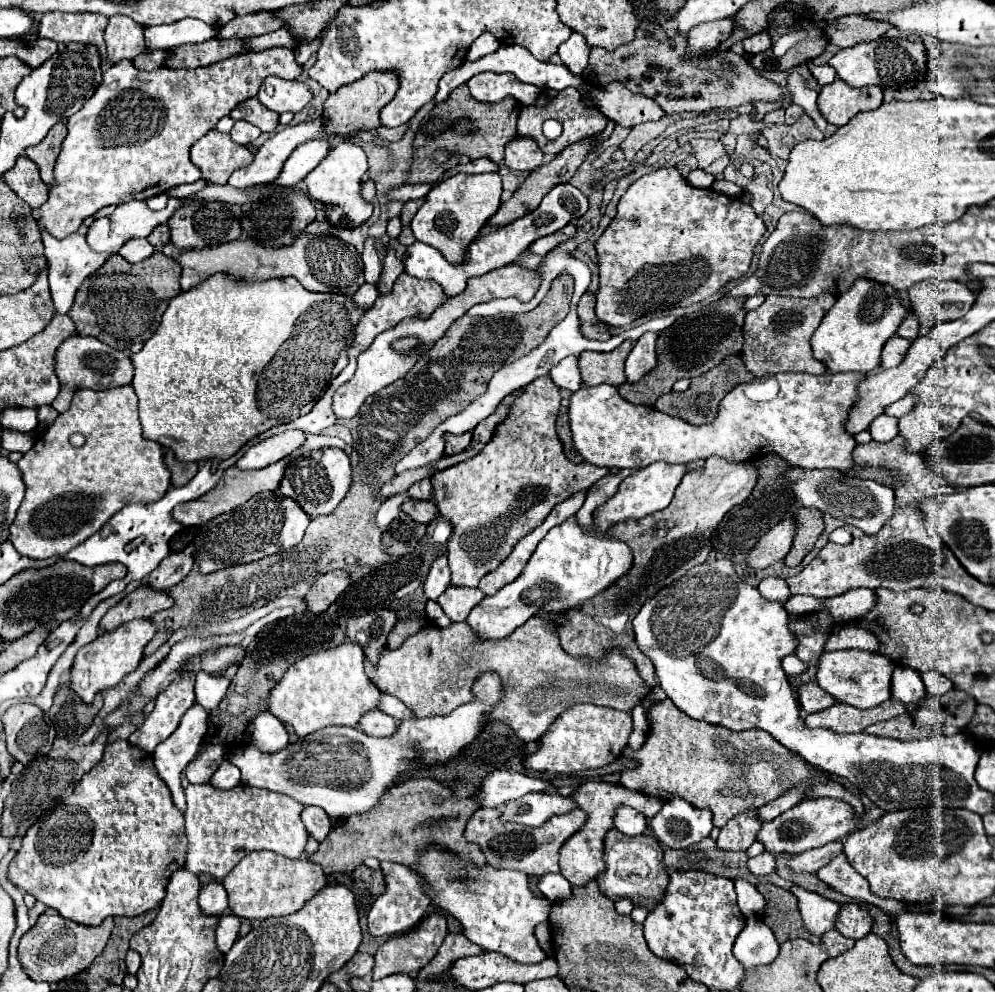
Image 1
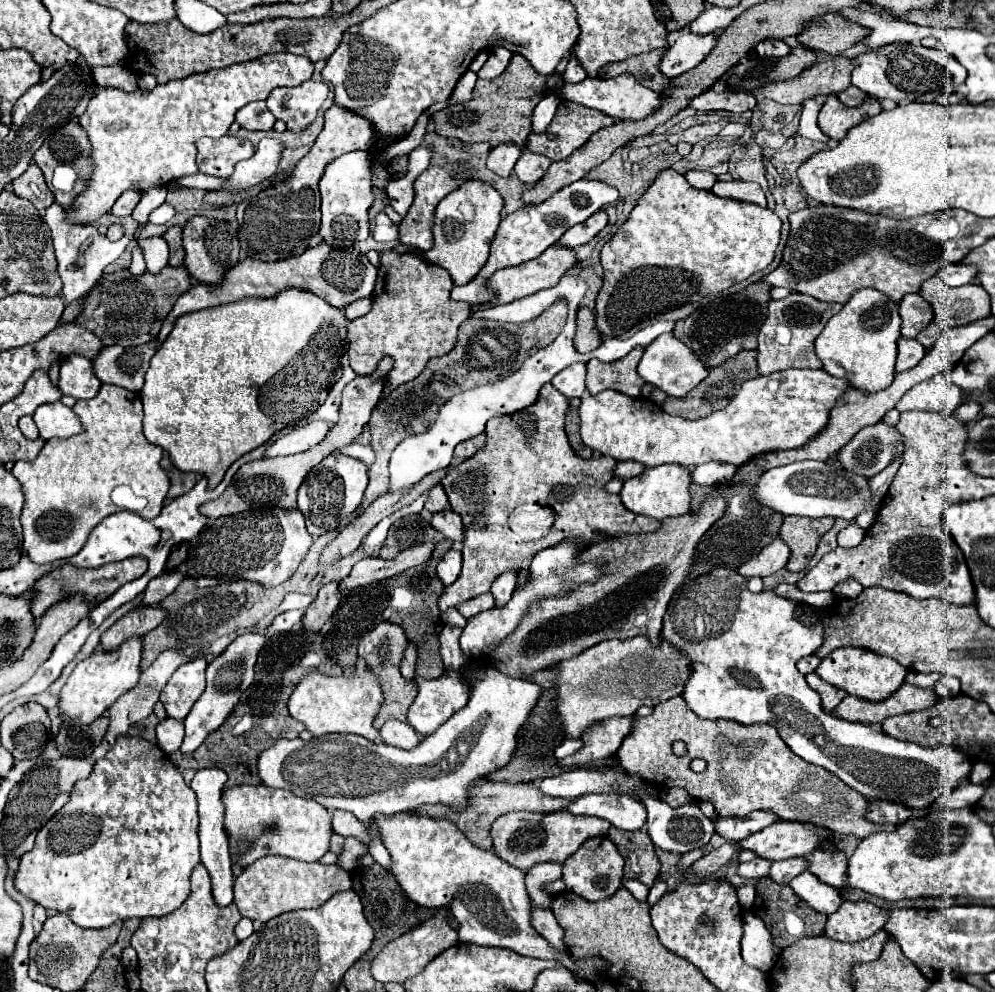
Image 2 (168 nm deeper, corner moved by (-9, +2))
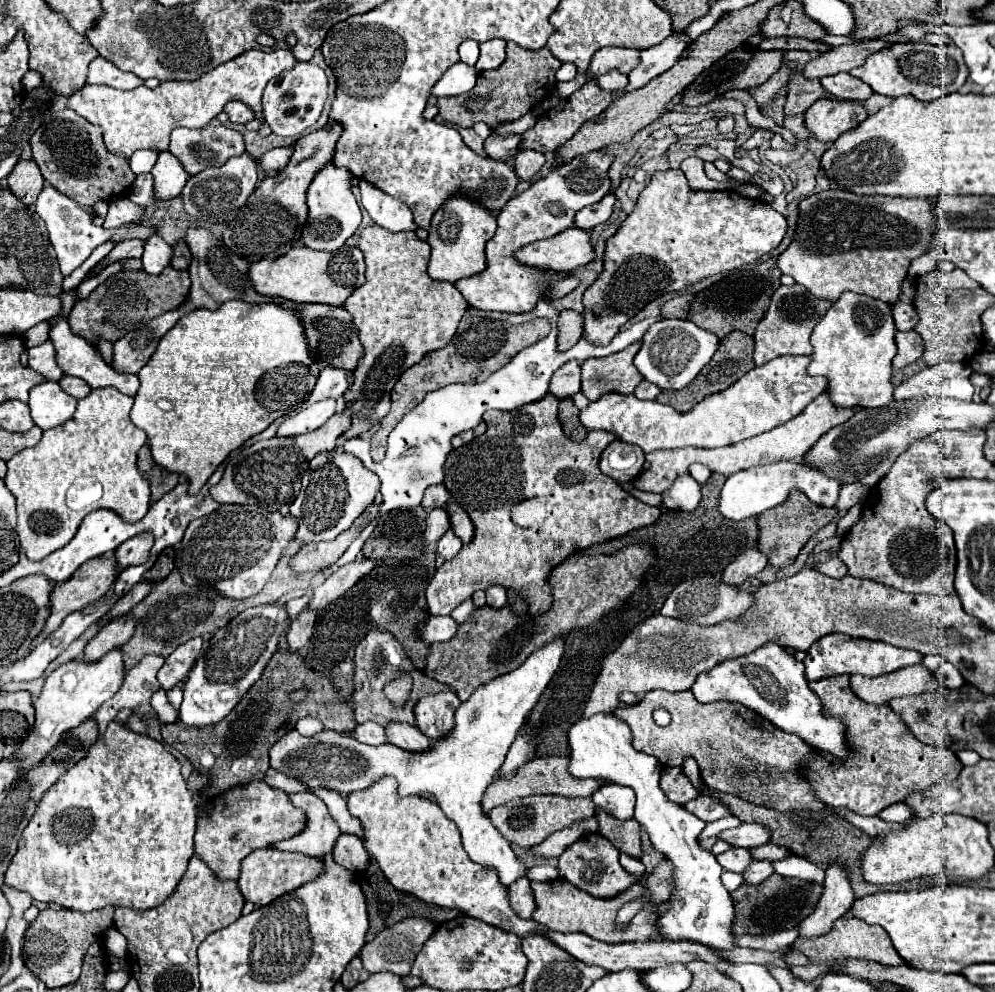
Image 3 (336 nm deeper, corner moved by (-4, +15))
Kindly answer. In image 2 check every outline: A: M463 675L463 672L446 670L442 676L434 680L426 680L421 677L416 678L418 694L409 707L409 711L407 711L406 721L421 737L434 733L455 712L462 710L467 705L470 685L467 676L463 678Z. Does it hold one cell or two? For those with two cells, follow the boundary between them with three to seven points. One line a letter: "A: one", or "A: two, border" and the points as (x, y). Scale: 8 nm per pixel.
A: one

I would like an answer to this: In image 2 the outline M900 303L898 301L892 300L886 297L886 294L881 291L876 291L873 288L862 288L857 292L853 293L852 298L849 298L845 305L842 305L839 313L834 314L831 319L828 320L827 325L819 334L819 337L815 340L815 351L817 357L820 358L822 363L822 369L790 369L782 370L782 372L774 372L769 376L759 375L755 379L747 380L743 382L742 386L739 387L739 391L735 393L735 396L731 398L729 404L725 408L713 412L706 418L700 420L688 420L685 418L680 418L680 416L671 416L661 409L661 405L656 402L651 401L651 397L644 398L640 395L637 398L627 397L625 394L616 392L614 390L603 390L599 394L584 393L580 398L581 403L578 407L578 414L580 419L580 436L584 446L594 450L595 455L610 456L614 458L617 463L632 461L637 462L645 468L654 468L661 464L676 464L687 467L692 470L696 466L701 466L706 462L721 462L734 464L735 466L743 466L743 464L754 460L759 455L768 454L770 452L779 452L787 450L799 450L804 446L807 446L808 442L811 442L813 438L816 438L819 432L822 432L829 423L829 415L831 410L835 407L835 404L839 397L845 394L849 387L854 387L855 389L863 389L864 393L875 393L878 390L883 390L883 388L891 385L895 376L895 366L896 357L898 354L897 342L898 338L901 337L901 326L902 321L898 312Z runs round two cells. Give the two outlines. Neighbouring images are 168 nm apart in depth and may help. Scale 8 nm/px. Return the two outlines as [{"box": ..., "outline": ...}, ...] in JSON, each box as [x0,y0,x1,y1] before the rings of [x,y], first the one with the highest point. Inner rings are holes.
[{"box":[815,288,901,393],"outline":[[[873,288],[853,293],[839,313],[828,320],[815,340],[815,351],[822,370],[837,378],[847,379],[850,387],[875,393],[891,385],[895,376],[897,342],[901,337],[900,303]]]},{"box":[578,369,850,470],"outline":[[[790,369],[782,370],[782,372],[774,372],[774,374],[769,376],[759,375],[755,377],[755,379],[743,382],[742,386],[739,387],[739,391],[735,393],[735,396],[731,398],[731,401],[729,401],[729,404],[727,404],[725,408],[713,412],[713,414],[710,414],[709,416],[706,416],[706,418],[702,418],[700,420],[688,420],[680,418],[680,416],[671,416],[661,409],[660,404],[651,401],[651,397],[644,398],[643,395],[633,398],[627,397],[625,394],[614,390],[603,390],[603,392],[599,392],[599,394],[586,392],[580,398],[581,403],[578,407],[580,436],[583,445],[593,449],[595,455],[610,456],[611,458],[614,458],[617,463],[632,461],[645,466],[645,468],[654,468],[655,466],[668,463],[681,465],[690,470],[695,469],[696,466],[701,466],[701,464],[705,464],[706,462],[728,463],[739,467],[754,460],[756,457],[759,457],[759,455],[768,454],[770,452],[799,450],[800,448],[807,446],[808,442],[811,442],[813,438],[816,438],[817,434],[822,432],[825,426],[827,426],[827,423],[830,421],[829,415],[831,410],[835,407],[838,398],[845,394],[849,387],[850,385],[847,379],[831,376],[831,374],[822,369]]]}]

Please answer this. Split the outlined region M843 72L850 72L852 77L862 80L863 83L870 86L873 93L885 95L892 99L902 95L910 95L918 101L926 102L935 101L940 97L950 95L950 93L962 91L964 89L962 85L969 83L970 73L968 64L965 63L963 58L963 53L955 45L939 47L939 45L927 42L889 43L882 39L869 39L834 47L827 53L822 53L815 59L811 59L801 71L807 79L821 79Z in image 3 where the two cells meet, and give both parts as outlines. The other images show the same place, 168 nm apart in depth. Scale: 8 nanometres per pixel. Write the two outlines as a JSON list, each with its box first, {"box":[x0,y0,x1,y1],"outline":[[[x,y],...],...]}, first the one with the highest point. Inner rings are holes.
[{"box":[801,39,891,79],"outline":[[[869,39],[849,45],[840,45],[827,53],[811,59],[801,71],[807,79],[821,79],[839,73],[848,73],[851,69],[864,65],[867,57],[891,45],[882,39]]]},{"box":[850,42,969,101],"outline":[[[927,42],[891,43],[866,58],[864,65],[850,70],[850,75],[870,86],[873,93],[896,99],[910,95],[918,101],[935,101],[950,93],[962,91],[962,85],[969,83],[969,67],[963,53],[955,45],[939,47]]]}]

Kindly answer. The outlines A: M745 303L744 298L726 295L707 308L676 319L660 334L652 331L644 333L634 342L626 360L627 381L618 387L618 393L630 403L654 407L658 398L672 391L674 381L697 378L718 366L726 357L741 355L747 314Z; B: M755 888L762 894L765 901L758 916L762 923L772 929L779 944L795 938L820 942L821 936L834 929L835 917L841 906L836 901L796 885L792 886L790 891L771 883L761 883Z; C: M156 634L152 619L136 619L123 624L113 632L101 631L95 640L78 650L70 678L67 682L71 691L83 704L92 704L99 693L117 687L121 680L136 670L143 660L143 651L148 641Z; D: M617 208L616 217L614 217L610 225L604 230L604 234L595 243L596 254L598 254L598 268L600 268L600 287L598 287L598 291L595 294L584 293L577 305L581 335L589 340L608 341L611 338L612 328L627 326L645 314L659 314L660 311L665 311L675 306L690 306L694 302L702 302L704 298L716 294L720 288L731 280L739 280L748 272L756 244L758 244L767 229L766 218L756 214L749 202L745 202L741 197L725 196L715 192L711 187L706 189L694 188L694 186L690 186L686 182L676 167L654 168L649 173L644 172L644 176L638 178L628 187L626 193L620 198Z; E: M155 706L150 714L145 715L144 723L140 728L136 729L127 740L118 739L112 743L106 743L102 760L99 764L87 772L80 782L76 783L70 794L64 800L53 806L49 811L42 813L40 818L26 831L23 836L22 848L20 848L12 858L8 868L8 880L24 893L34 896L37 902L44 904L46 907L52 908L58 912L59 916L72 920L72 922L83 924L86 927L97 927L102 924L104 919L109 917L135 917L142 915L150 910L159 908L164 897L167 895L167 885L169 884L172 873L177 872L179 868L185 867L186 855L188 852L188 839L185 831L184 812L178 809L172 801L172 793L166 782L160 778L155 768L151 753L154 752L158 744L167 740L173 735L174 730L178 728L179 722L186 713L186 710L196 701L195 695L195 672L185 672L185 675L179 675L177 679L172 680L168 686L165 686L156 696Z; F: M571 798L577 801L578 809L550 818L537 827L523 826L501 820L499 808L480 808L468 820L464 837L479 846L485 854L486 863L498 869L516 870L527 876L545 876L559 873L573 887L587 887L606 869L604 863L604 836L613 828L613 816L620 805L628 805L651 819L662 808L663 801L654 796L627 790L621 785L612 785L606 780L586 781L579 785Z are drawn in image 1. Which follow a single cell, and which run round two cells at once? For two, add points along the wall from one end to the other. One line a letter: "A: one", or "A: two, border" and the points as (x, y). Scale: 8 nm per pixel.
A: two, border (659, 334), (655, 343), (656, 364), (641, 379), (633, 382), (626, 381)
B: two, border (788, 891), (797, 901), (796, 907), (803, 924), (812, 933), (820, 937)
C: one
D: two, border (595, 294), (595, 316), (611, 328)
E: two, border (127, 741), (139, 747), (150, 753)
F: two, border (579, 807), (586, 812), (587, 818), (579, 830), (560, 848), (558, 853), (559, 873)

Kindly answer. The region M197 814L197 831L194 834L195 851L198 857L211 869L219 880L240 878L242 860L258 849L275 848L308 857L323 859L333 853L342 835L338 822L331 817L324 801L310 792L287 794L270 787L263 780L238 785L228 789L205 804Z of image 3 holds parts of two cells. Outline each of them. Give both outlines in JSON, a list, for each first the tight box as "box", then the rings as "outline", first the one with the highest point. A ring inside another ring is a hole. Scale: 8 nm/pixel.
[{"box":[194,780,307,881],"outline":[[[263,780],[226,790],[220,796],[211,798],[204,810],[206,815],[202,812],[197,814],[194,856],[203,861],[216,878],[224,881],[240,878],[242,860],[249,853],[272,848],[279,841],[296,837],[307,823],[306,813],[293,805],[289,794],[270,787]]]},{"box":[275,792,342,860],"outline":[[[310,792],[289,794],[289,797],[293,805],[306,813],[307,823],[302,833],[275,843],[275,848],[321,860],[328,853],[333,853],[342,831],[324,801]]]}]

